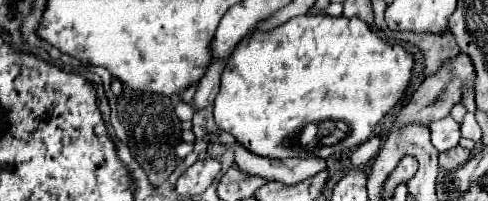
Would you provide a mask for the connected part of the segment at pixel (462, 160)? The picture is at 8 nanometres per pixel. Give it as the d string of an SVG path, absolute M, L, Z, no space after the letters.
M459 145L459 147L455 147L455 149L447 151L447 153L439 153L439 169L455 171L461 165L465 165L469 161L469 157L471 157L471 151Z

